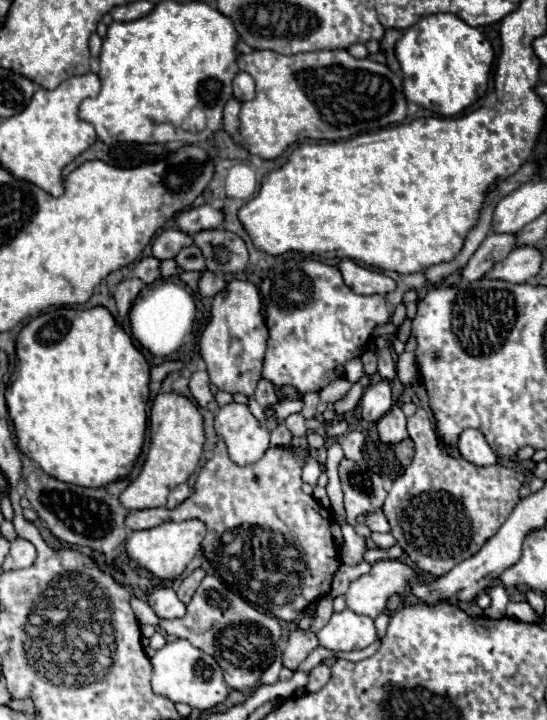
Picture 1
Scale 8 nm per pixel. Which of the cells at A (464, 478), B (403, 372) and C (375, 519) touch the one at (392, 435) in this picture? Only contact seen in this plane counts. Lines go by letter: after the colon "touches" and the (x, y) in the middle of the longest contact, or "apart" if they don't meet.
A: touches (406, 427)
B: apart
C: apart

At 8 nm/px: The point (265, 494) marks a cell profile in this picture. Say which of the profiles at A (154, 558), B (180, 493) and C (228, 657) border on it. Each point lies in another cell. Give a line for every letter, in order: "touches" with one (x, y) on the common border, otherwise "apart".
A: touches (177, 521)
B: touches (182, 502)
C: touches (246, 600)

